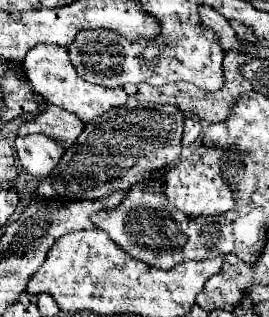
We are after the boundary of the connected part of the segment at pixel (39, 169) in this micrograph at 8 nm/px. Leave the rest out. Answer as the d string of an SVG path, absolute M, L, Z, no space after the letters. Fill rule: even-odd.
M28 135L16 137L16 153L22 167L38 179L44 179L52 173L56 163L60 161L64 149L44 135Z

